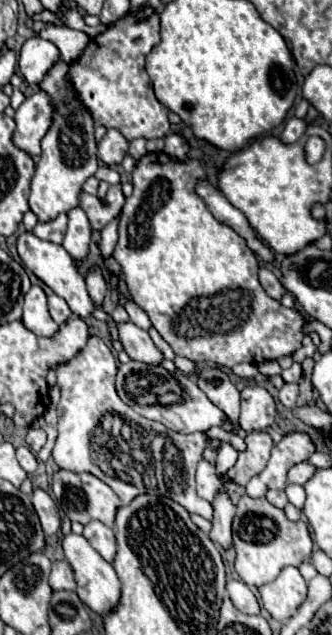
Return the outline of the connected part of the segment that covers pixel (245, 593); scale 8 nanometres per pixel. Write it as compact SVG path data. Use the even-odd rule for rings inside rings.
M231 579L227 583L227 591L229 597L233 601L233 605L241 611L241 613L259 613L259 603L253 595L253 591L239 579Z

